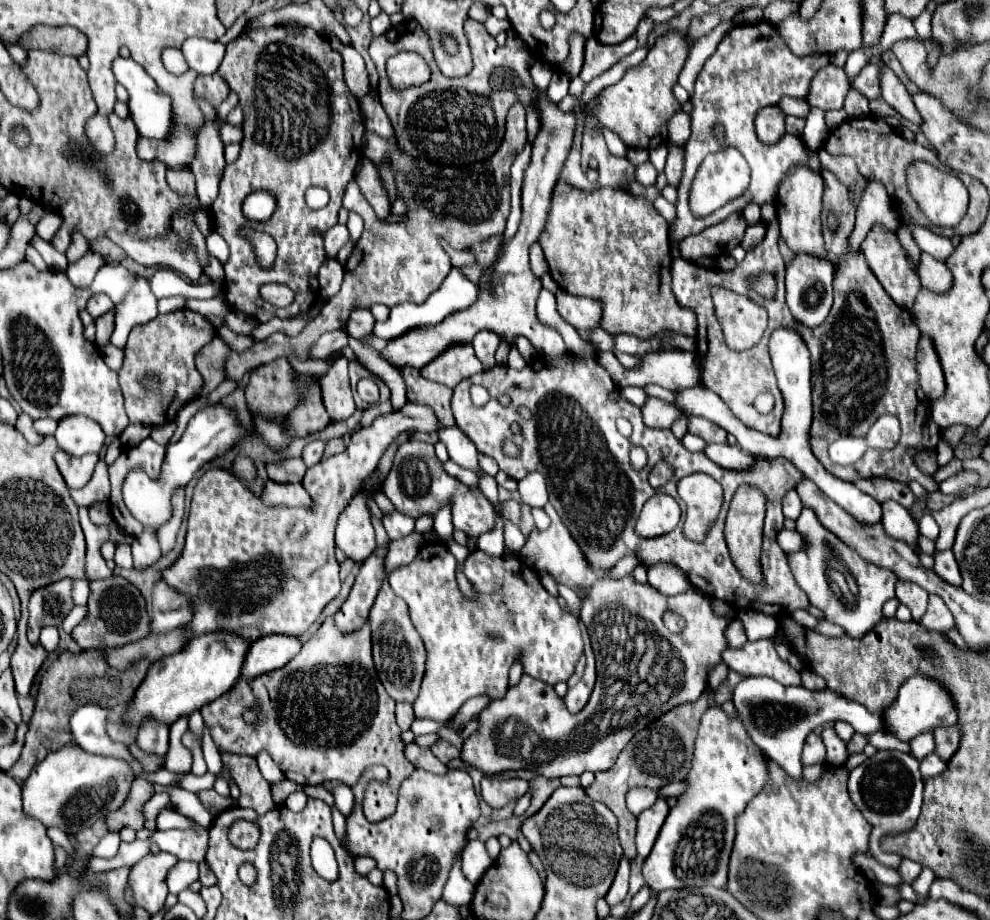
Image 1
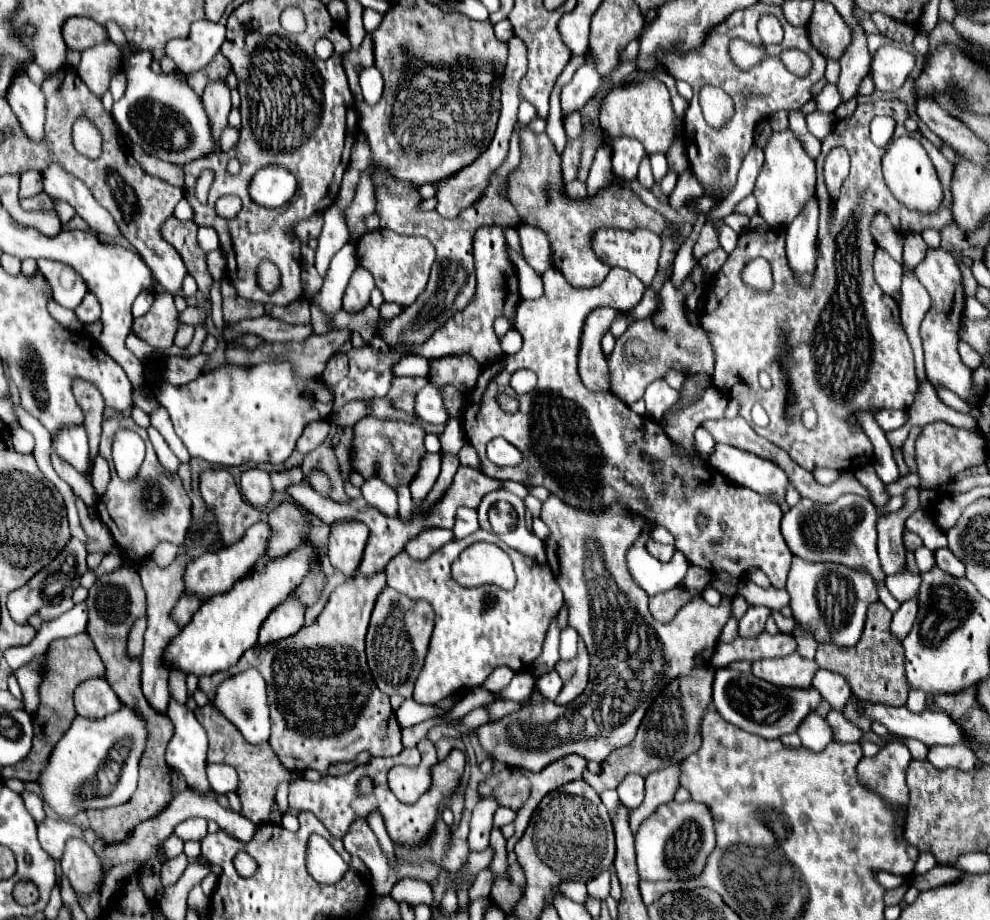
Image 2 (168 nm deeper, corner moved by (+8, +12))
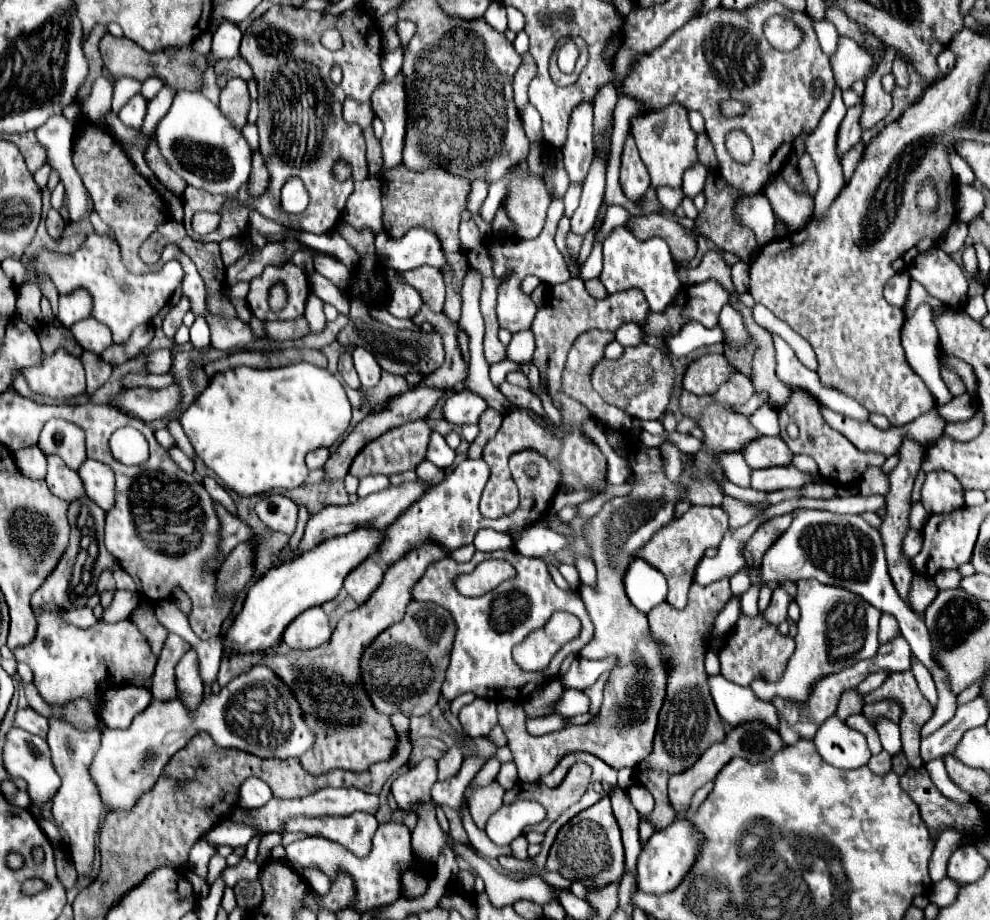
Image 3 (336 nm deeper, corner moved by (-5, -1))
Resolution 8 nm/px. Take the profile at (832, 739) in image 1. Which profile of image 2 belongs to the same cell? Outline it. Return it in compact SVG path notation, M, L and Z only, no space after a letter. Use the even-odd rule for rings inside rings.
M832 709L826 719L828 719L830 727L834 729L834 739L840 741L840 743L858 743L858 741L862 739L862 735L864 735L864 731L858 729L854 723L850 723L850 721L844 717L842 711Z

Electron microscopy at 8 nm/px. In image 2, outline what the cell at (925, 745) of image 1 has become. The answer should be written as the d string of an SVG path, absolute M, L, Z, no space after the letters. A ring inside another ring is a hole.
M912 689L906 707L908 707L912 713L920 713L920 711L924 711L924 705L926 705L926 693L924 693L922 689Z

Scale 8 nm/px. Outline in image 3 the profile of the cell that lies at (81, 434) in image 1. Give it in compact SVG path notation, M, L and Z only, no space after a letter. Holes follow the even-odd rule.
M87 458L77 472L83 480L87 496L103 510L109 510L113 506L113 486L115 486L113 470L97 460Z

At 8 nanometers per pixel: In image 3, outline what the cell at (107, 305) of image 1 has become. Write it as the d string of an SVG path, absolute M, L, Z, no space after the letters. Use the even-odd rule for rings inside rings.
M87 318L87 320L81 320L77 324L73 324L71 328L75 340L85 348L85 350L91 350L95 354L101 354L107 346L113 344L111 340L111 332L109 328L105 328L105 324L93 320L93 318Z

